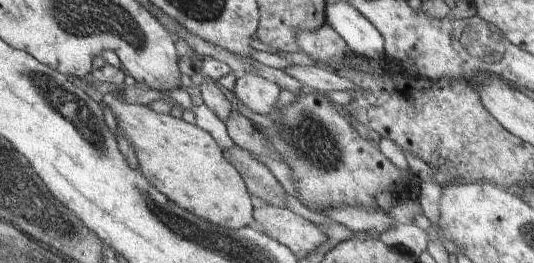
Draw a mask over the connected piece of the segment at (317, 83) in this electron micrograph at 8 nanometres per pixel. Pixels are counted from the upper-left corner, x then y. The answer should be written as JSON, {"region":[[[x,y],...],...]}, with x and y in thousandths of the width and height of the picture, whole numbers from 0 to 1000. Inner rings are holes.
{"region":[[[554,240],[551,251],[543,247],[530,266],[539,289],[564,312],[575,346],[601,357],[622,346],[652,346],[661,357],[672,342],[657,304],[648,304],[644,293],[635,293],[610,262],[584,251],[584,243],[567,251]]]}

